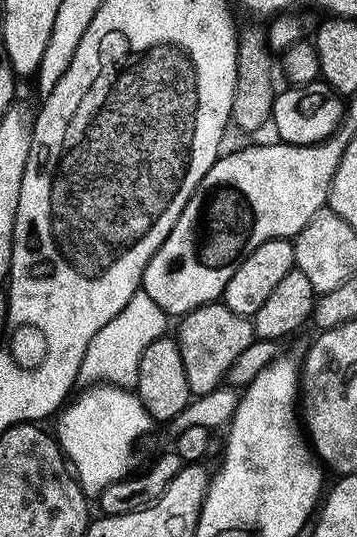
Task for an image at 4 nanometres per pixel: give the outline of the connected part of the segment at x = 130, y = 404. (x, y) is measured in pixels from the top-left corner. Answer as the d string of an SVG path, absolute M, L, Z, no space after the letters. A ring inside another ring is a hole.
M97 384L82 391L78 399L75 397L57 415L56 437L63 455L72 463L73 473L82 491L87 496L97 496L104 492L104 488L131 473L130 457L134 454L134 441L152 426L152 419L142 407L137 393L129 389Z

